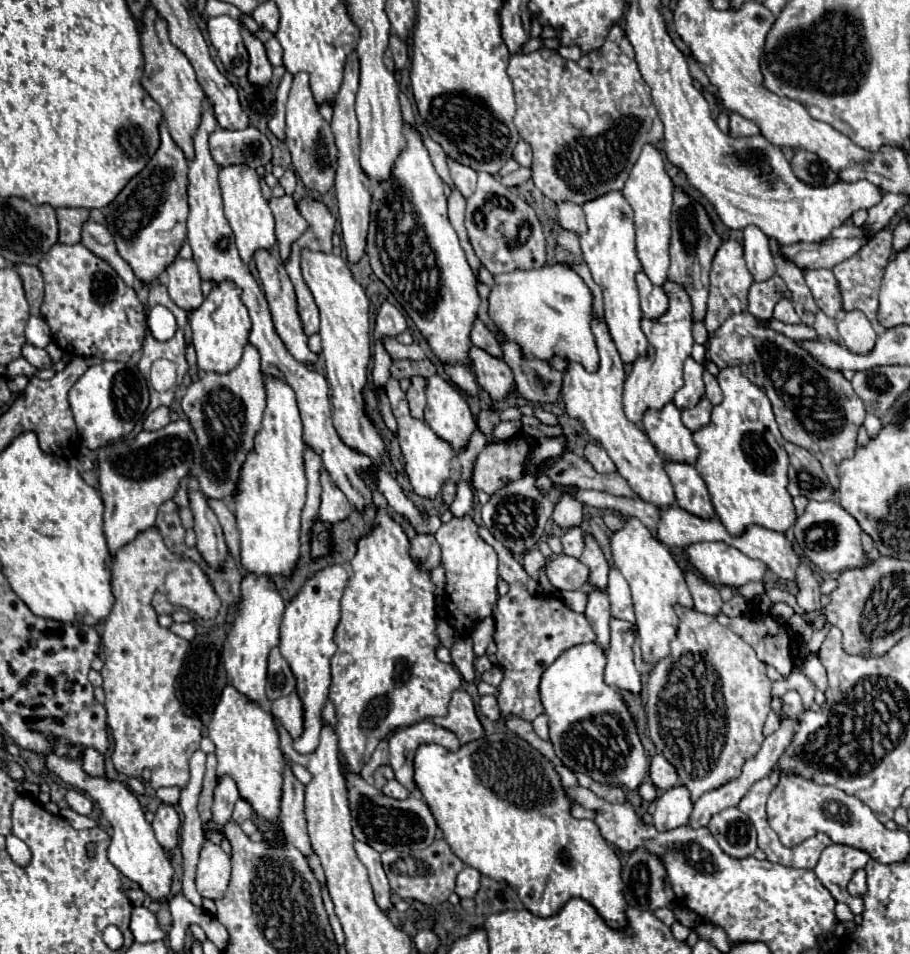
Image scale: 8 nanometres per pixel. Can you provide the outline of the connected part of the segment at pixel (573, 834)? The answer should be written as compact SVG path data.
M494 733L492 735L492 741L488 737L484 739L478 739L478 741L472 741L468 745L462 745L456 753L450 753L446 749L442 749L440 745L420 745L418 751L416 751L416 757L414 757L414 779L416 779L416 785L422 793L422 799L428 803L438 827L444 831L444 841L450 845L452 853L456 857L460 857L466 865L478 869L482 875L494 879L494 881L506 881L520 897L520 901L524 903L524 907L538 915L538 917L552 917L556 915L564 905L566 901L574 899L574 897L582 897L584 901L588 901L596 911L598 915L606 921L608 927L612 929L626 929L628 927L628 919L626 919L626 901L624 901L624 883L622 883L622 877L620 877L620 859L616 855L616 849L600 835L600 829L594 821L590 819L574 819L572 813L570 813L570 807L574 805L574 801L566 795L564 787L562 787L562 781L560 781L560 775L556 773L554 765L540 753L536 751L530 743L526 743L524 739L520 737L512 737L512 735L506 735L506 733Z

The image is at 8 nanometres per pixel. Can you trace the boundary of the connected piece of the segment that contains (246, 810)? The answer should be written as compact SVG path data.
M238 799L236 807L234 807L232 821L234 821L234 823L238 823L238 825L242 825L242 823L244 823L244 821L246 821L250 815L252 815L252 809L250 809L250 805L246 805L246 801Z

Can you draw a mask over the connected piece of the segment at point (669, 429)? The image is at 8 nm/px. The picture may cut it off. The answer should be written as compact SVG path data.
M674 403L664 405L660 411L648 409L642 421L650 443L662 453L664 461L694 465L698 459L698 447L692 441L692 433L682 425L680 411Z

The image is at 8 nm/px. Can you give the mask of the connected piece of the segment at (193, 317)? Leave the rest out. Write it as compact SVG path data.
M230 281L214 285L206 301L196 311L190 313L190 327L192 327L192 345L196 349L198 369L214 371L220 375L230 373L240 363L250 333L250 317L240 301L240 289Z

